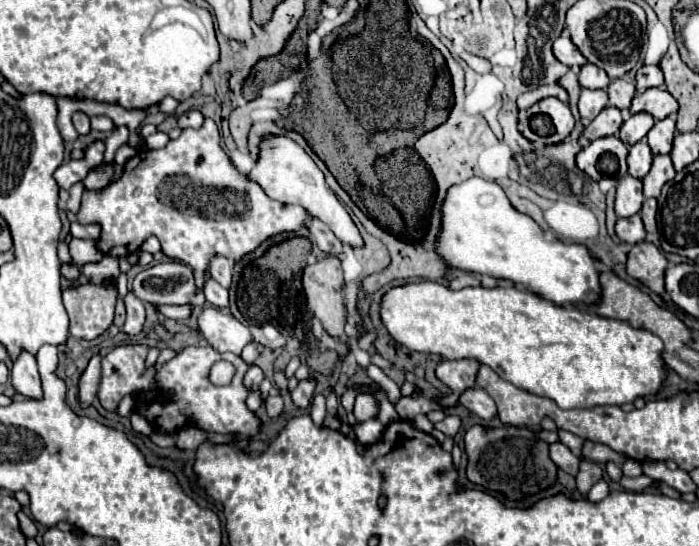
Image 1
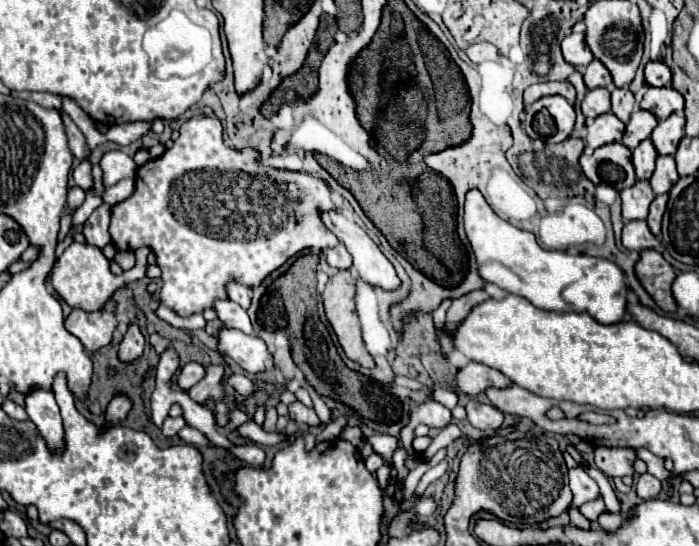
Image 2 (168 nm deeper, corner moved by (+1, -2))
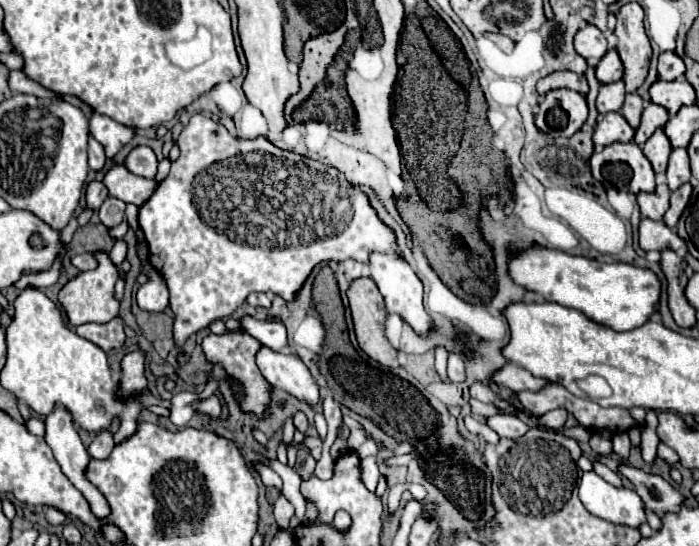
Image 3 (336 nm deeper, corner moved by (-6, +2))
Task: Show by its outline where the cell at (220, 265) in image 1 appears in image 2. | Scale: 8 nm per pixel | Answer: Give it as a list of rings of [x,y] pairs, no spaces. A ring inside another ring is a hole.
[[[230,283],[230,287],[226,287],[228,289],[228,297],[232,299],[232,301],[236,301],[240,307],[244,307],[244,309],[248,309],[250,307],[250,303],[252,303],[252,299],[250,299],[250,291],[244,287],[244,285],[238,285],[238,283]]]

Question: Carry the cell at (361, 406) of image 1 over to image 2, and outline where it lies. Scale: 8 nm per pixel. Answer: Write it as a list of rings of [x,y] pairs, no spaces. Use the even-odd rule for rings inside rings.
[[[348,427],[348,429],[342,431],[340,435],[342,435],[342,439],[350,441],[356,449],[362,449],[362,447],[364,447],[364,439],[362,439],[362,433],[360,433],[358,427]]]

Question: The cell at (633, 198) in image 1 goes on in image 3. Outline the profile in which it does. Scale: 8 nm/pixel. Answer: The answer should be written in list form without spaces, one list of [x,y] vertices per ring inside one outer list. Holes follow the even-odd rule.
[[[657,183],[653,193],[637,195],[641,217],[659,221],[665,215],[665,211],[669,209],[669,195],[671,195],[671,191],[669,191],[669,187],[665,183]]]

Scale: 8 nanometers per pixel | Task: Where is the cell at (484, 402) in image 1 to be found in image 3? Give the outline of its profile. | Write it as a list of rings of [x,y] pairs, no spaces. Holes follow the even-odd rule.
[[[491,415],[487,417],[487,425],[499,433],[499,437],[509,437],[509,439],[517,439],[521,437],[529,427],[519,421],[513,415]]]

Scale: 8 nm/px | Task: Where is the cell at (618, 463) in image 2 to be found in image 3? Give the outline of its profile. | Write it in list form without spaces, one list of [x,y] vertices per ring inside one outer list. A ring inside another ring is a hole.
[[[623,461],[619,465],[619,473],[633,483],[633,487],[639,493],[639,497],[643,499],[643,503],[651,511],[655,511],[657,515],[663,515],[663,513],[669,513],[669,511],[679,511],[683,497],[663,477],[645,473],[645,471],[629,465],[627,461]]]

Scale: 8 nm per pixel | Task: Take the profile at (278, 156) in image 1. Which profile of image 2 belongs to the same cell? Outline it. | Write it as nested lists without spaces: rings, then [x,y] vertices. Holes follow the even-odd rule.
[[[326,211],[322,213],[322,219],[354,257],[354,267],[360,273],[362,281],[384,291],[394,291],[402,285],[394,271],[394,265],[386,259],[386,255],[378,249],[378,245],[366,235],[360,225],[346,219],[338,211]]]

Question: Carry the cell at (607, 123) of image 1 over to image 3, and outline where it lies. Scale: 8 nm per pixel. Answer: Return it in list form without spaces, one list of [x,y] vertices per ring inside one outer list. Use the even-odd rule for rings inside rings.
[[[607,113],[601,117],[601,121],[595,127],[593,143],[595,147],[607,147],[615,141],[631,141],[635,135],[635,129],[625,121],[621,113]]]

